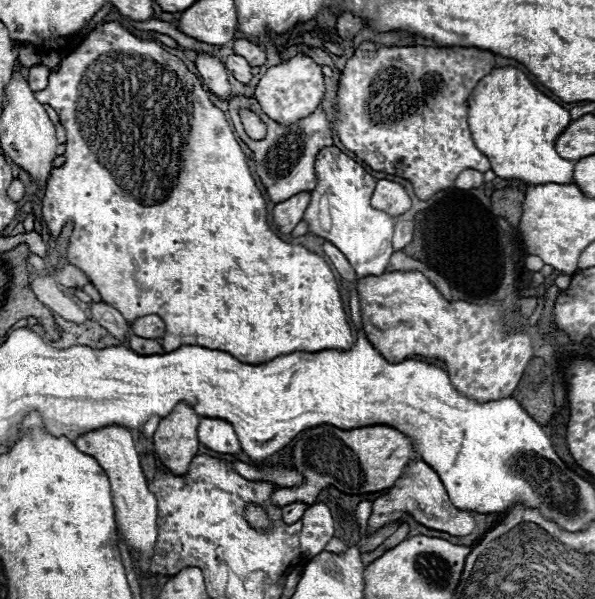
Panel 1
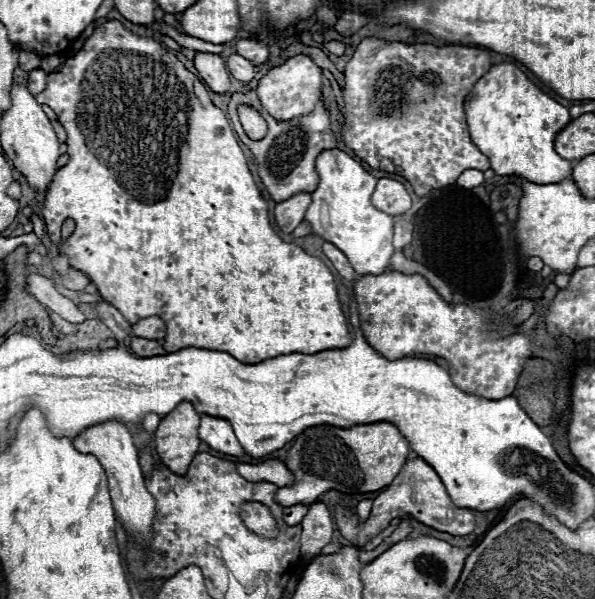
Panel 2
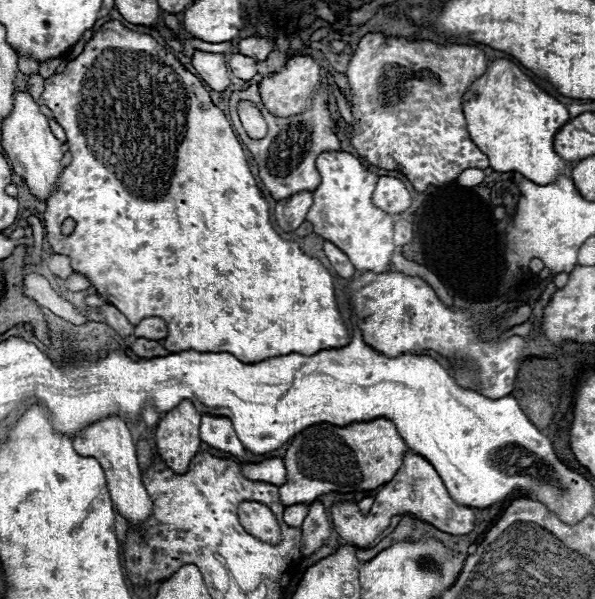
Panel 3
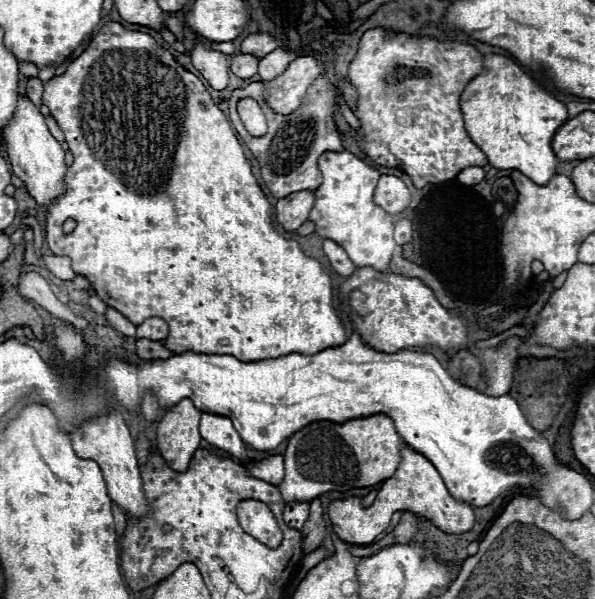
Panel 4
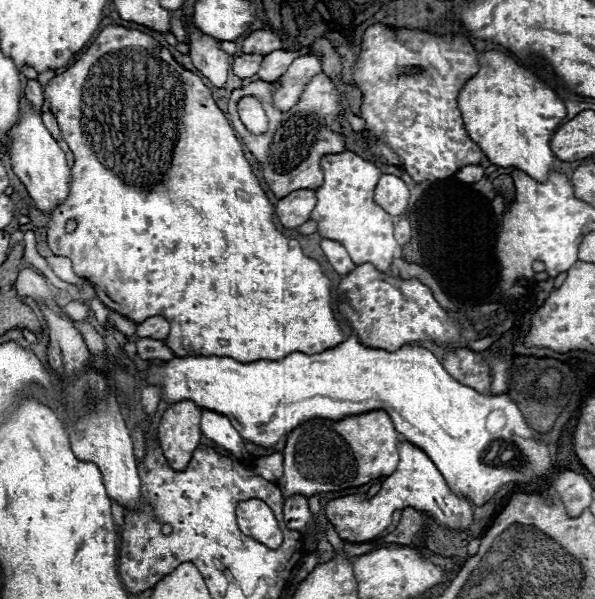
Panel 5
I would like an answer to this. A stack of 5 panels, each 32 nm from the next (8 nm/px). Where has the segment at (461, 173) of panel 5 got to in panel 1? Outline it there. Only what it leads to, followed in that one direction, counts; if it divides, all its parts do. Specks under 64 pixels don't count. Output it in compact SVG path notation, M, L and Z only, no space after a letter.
M468 168L468 170L464 170L464 172L456 178L456 184L454 184L454 186L456 186L458 190L472 190L472 188L478 188L478 186L482 186L482 184L484 184L482 172Z

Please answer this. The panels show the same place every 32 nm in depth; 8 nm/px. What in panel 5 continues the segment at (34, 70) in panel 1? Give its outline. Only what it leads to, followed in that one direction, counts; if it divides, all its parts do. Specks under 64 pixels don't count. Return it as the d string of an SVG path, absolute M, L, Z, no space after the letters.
M30 80L24 92L26 92L26 102L32 106L32 110L34 110L34 112L38 112L38 114L40 114L40 108L42 108L42 104L44 104L40 84L38 84L36 80Z

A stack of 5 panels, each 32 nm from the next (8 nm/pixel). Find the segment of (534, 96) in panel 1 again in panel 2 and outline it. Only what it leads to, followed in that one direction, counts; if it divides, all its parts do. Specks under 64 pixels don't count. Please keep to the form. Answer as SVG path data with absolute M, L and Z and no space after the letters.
M492 64L466 96L464 110L472 142L490 158L496 174L522 176L534 184L550 184L570 178L572 164L554 152L556 134L570 122L568 108L546 96L514 64Z

